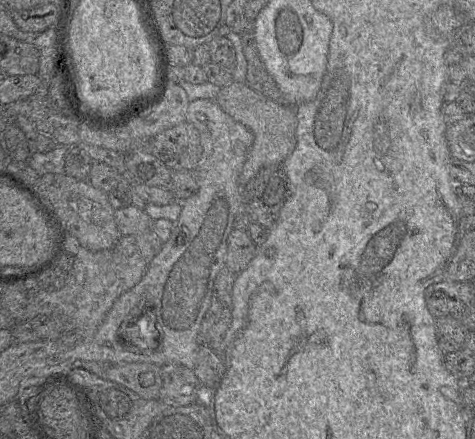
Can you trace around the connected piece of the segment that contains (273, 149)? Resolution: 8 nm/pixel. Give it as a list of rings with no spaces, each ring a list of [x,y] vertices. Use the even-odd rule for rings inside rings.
[[[233,81],[230,85],[220,89],[215,101],[220,108],[230,115],[235,121],[243,124],[254,135],[254,141],[248,151],[247,159],[239,176],[239,187],[245,185],[254,174],[262,167],[283,163],[296,147],[297,116],[293,106],[279,104],[261,93],[250,88],[246,83]]]

